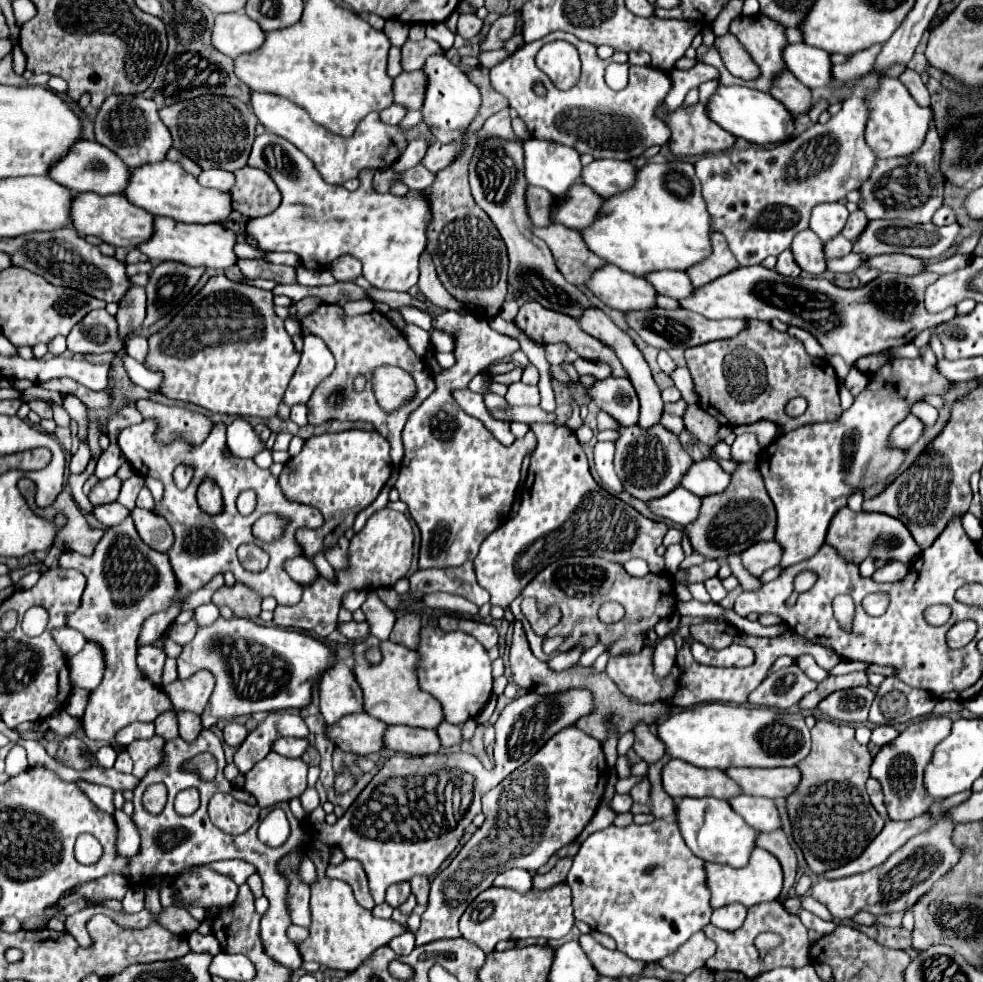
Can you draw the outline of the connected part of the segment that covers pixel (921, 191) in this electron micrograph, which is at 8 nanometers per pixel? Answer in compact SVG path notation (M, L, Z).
M936 127L926 135L922 149L916 155L904 159L878 159L870 179L862 183L860 209L868 219L908 219L910 223L928 223L940 209L944 199L944 175L940 171L942 141Z

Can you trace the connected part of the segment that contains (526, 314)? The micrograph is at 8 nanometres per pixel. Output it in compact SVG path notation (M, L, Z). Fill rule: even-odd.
M528 301L528 303L524 303L524 305L520 307L516 319L518 319L518 327L520 327L528 337L532 337L536 343L548 345L548 343L566 341L566 343L570 345L570 349L576 351L582 359L588 359L588 361L596 361L596 359L598 359L598 361L608 363L608 365L612 367L612 375L620 375L620 377L626 377L626 375L628 375L628 373L624 373L622 363L616 359L616 353L614 353L610 347L606 347L604 343L600 343L600 339L584 333L584 331L580 329L578 321L576 321L576 319L570 319L570 315L560 315L560 313L556 313L556 311L550 311L550 309L542 307L542 305L536 303L536 301Z

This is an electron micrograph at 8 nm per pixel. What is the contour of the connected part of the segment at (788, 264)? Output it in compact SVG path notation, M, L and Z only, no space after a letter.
M786 249L786 251L782 251L782 253L778 255L776 271L782 273L782 275L786 275L786 277L798 277L798 275L800 275L800 267L798 267L798 263L794 261L790 249Z

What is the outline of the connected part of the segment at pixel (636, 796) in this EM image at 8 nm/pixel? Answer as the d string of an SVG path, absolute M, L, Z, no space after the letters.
M650 781L638 783L638 785L630 791L634 803L650 803L650 789L652 789L652 787L650 787Z

